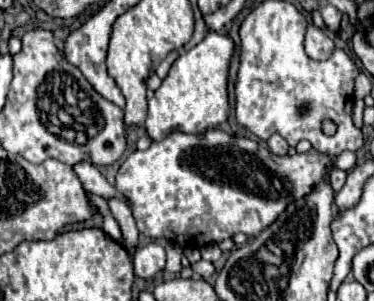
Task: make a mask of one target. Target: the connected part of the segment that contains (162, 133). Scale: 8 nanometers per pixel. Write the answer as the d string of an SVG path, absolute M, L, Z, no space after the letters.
M210 32L192 50L184 52L170 68L162 86L148 100L146 132L154 142L160 142L174 130L186 134L202 134L228 118L228 64L234 52L234 42L226 34Z

